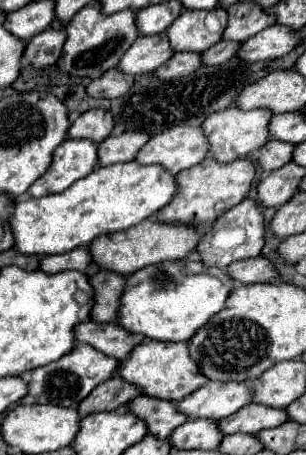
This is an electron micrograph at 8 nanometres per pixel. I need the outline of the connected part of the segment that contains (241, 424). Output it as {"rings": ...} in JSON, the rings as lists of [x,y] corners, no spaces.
{"rings":[[[250,403],[246,407],[242,407],[238,413],[222,419],[220,429],[226,435],[232,435],[232,433],[254,433],[256,435],[262,429],[278,427],[286,421],[288,421],[286,409],[266,407],[266,405],[260,405],[260,403]]]}

